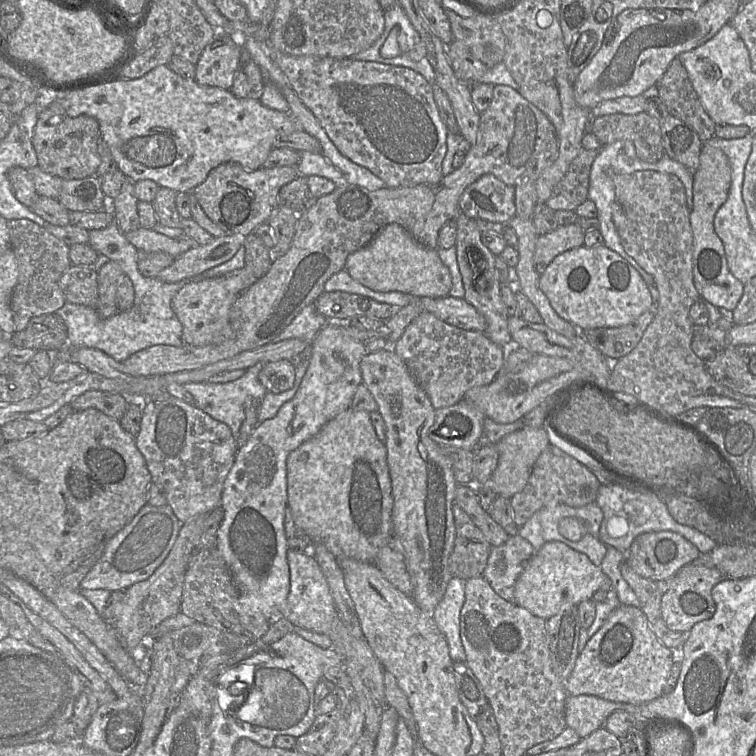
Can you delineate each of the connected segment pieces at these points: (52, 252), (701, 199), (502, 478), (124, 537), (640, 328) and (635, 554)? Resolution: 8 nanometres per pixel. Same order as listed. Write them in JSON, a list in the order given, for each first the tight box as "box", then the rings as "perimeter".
[{"box":[9,218,72,331],"perimeter":[[[23,218],[9,221],[11,246],[18,262],[19,276],[12,292],[10,308],[14,331],[23,331],[29,321],[37,316],[55,313],[65,303],[59,280],[72,265],[70,246],[37,223]]]},{"box":[690,143,744,312],"perimeter":[[[703,143],[699,168],[694,172],[693,207],[690,223],[693,232],[693,278],[700,299],[733,312],[740,301],[744,284],[730,272],[724,245],[714,229],[714,218],[726,202],[732,183],[732,169],[726,154],[719,148]]]},{"box":[489,427,550,499],"perimeter":[[[523,427],[503,437],[497,444],[498,465],[490,481],[489,487],[497,494],[511,499],[526,486],[532,468],[543,452],[550,445],[548,434],[544,427]]]},{"box":[79,504,182,590],"perimeter":[[[145,504],[139,512],[106,544],[99,560],[80,582],[79,590],[124,590],[148,579],[167,557],[182,523],[166,504],[154,507]]]},{"box":[581,301,658,359],"perimeter":[[[658,301],[628,325],[615,328],[594,328],[581,335],[607,359],[619,359],[630,353],[640,342],[645,330],[655,318]]]},{"box":[625,531,700,581],"perimeter":[[[672,531],[647,532],[637,536],[625,553],[625,560],[640,576],[660,581],[673,577],[680,568],[700,556],[698,548],[682,535]]]}]

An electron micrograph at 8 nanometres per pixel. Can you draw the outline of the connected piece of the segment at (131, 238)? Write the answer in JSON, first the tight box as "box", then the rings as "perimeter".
{"box":[125,227,198,258],"perimeter":[[[142,227],[126,233],[125,237],[139,252],[165,252],[174,258],[198,246],[190,237],[170,238]]]}

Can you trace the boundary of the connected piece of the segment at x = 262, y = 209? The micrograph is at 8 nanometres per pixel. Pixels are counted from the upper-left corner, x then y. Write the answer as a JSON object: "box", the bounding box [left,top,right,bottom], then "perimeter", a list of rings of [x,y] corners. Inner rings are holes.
{"box":[192,162,299,236],"perimeter":[[[227,162],[213,168],[206,180],[192,192],[206,216],[228,235],[247,236],[255,232],[278,207],[278,193],[287,183],[299,176],[296,167],[282,166],[248,171],[240,165]]]}

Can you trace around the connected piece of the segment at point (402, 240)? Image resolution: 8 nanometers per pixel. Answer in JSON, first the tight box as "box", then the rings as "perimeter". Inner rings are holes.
{"box":[344,223,452,298],"perimeter":[[[392,223],[381,228],[369,244],[350,254],[344,270],[354,280],[376,292],[442,298],[449,295],[452,279],[437,250],[425,247],[401,225]]]}

